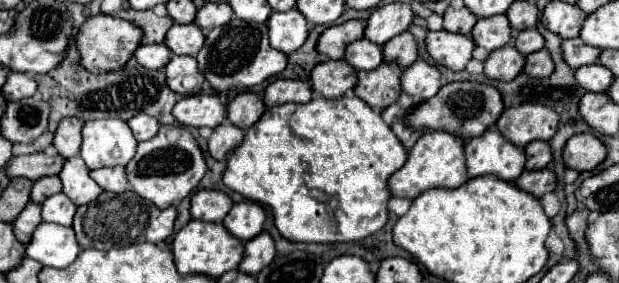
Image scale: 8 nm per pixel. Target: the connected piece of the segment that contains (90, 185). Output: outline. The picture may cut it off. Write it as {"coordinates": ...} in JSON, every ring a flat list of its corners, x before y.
{"coordinates":[[73,156,65,160,65,166,61,168,61,174,57,174,63,184,63,194,77,206,89,204,95,200,103,190,95,180,91,180,89,170,85,162,79,156]]}

